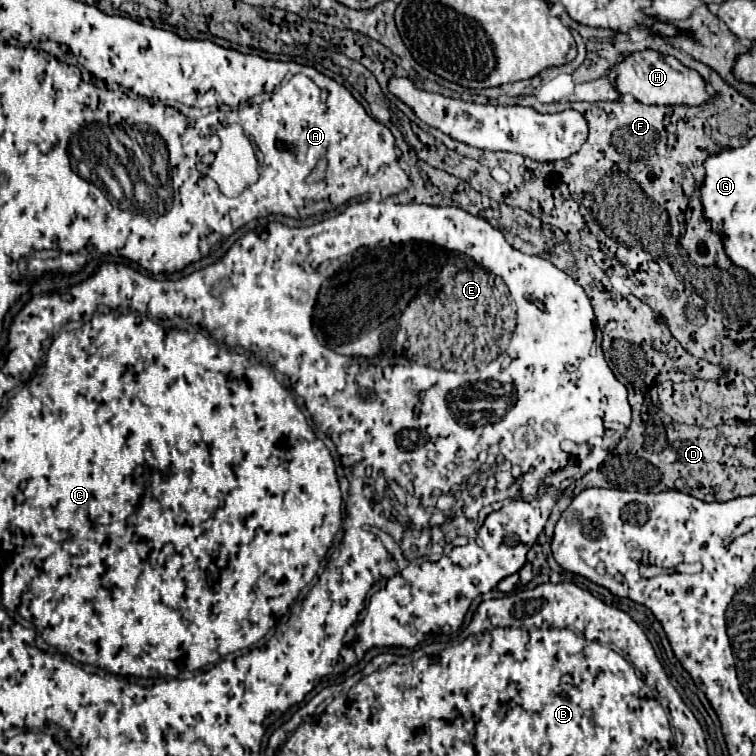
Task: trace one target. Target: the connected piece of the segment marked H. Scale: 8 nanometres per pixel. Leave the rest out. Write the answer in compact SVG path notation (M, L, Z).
M643 50L643 52L635 52L631 56L627 56L627 60L615 64L615 68L611 68L615 72L615 78L611 80L613 88L623 96L623 94L631 94L635 96L635 100L643 102L643 104L687 104L687 106L699 106L711 100L711 94L707 94L705 90L705 82L703 78L683 66L677 58L673 56L663 56L661 52L655 50Z

